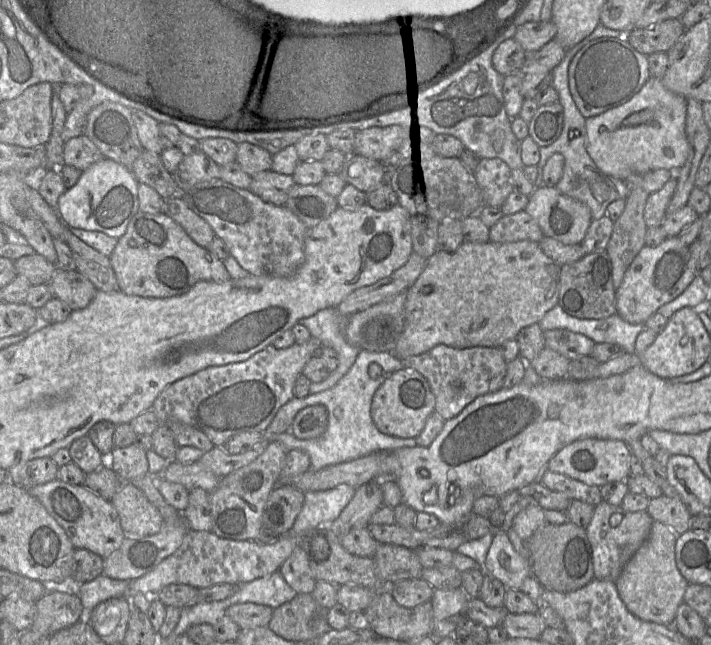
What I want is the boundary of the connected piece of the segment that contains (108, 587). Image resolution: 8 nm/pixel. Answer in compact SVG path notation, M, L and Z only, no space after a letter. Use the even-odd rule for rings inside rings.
M102 573L94 580L75 585L71 589L81 600L86 616L106 600L127 597L128 587L128 580L116 580Z

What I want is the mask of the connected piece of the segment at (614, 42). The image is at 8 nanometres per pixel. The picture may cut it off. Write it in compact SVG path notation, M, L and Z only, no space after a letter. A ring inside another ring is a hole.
M625 35L590 41L574 56L568 69L569 90L586 119L628 102L650 77L648 56L634 49Z

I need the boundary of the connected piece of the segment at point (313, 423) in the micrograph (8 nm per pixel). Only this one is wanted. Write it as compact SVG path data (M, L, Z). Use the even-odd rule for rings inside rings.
M309 406L296 414L290 432L297 439L314 439L325 432L327 422L328 411L325 406Z

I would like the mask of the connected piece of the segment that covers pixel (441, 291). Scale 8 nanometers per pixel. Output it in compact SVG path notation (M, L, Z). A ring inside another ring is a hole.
M529 240L464 242L453 252L437 250L405 293L403 329L392 353L403 360L440 344L460 349L500 347L504 342L516 339L523 328L538 323L558 303L560 268L545 255L539 243Z

